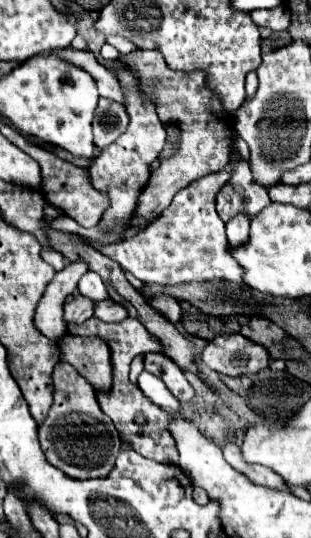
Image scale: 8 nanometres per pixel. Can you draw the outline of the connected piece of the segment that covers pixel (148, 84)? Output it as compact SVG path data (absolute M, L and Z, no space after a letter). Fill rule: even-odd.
M137 50L135 54L121 56L121 62L127 64L137 74L143 92L155 100L161 122L167 124L169 120L173 120L181 124L179 148L173 148L173 144L169 144L167 140L167 146L159 156L161 166L151 172L149 184L145 186L145 192L141 194L141 200L137 204L137 220L133 222L133 226L141 226L153 222L171 204L171 198L175 196L177 190L185 188L197 178L213 174L227 166L233 116L229 116L223 110L221 102L217 102L217 96L213 96L205 88L203 72L175 72L167 68L161 52L157 50Z

